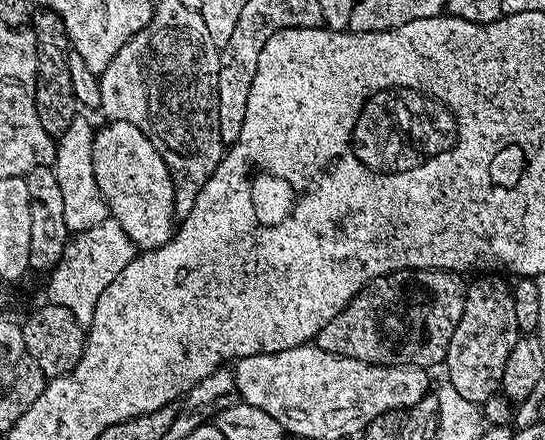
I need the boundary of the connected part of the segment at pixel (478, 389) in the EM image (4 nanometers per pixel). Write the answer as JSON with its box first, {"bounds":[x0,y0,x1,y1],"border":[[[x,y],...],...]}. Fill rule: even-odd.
{"bounds":[445,278,521,405],"border":[[[496,278],[479,279],[468,286],[465,311],[462,312],[461,321],[450,340],[445,362],[445,370],[447,369],[449,375],[448,384],[455,387],[459,395],[478,405],[483,404],[485,399],[491,398],[500,390],[499,385],[505,371],[506,360],[509,359],[509,351],[513,349],[513,345],[521,335],[517,327],[517,315],[514,312],[515,300],[511,289],[501,281],[502,278]]]}

